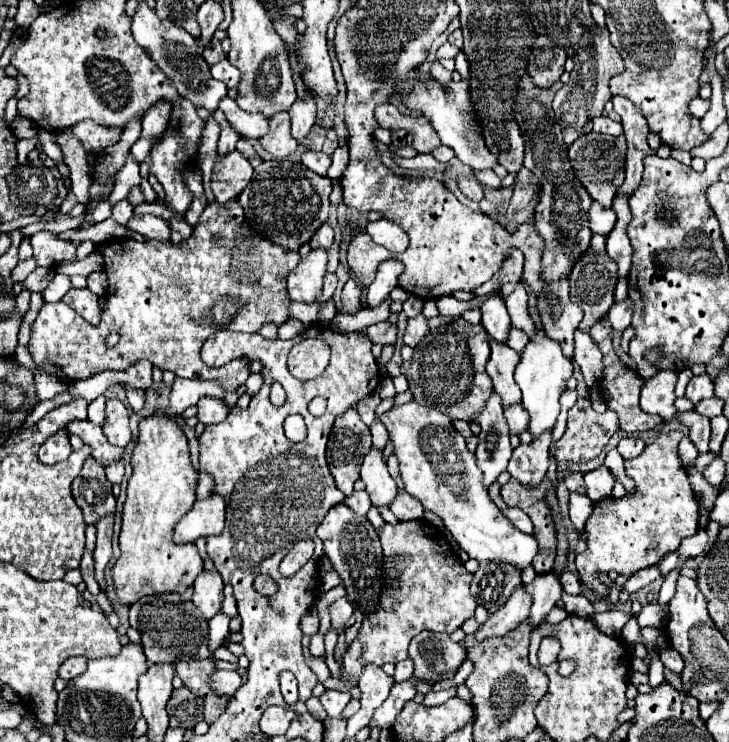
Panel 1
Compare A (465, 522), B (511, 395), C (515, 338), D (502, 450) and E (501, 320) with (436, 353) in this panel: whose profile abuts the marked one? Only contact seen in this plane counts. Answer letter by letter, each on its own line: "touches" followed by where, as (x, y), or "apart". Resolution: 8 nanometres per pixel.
A: touches (432, 407)
B: touches (486, 364)
C: apart
D: touches (483, 405)
E: touches (484, 328)

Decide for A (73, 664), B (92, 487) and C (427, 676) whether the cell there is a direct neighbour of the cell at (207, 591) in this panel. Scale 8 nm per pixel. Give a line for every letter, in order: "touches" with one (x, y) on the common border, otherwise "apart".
A: apart
B: apart
C: apart

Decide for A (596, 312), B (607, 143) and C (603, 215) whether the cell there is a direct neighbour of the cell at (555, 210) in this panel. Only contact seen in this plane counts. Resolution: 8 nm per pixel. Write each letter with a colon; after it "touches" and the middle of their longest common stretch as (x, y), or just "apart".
A: touches (578, 259)
B: touches (576, 176)
C: touches (588, 217)

